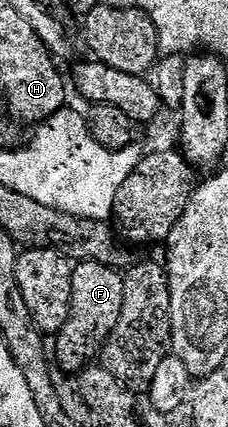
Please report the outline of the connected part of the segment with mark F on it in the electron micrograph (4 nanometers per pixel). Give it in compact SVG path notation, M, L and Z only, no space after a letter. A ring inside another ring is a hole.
M95 261L78 262L71 277L71 305L63 329L57 332L55 363L67 374L77 377L100 356L123 313L125 276L118 268Z

